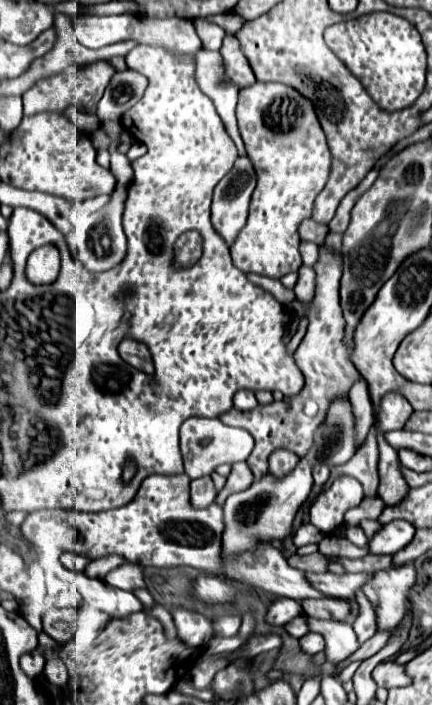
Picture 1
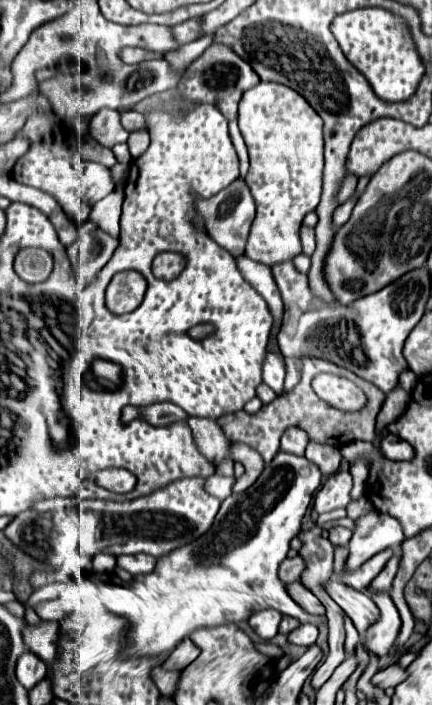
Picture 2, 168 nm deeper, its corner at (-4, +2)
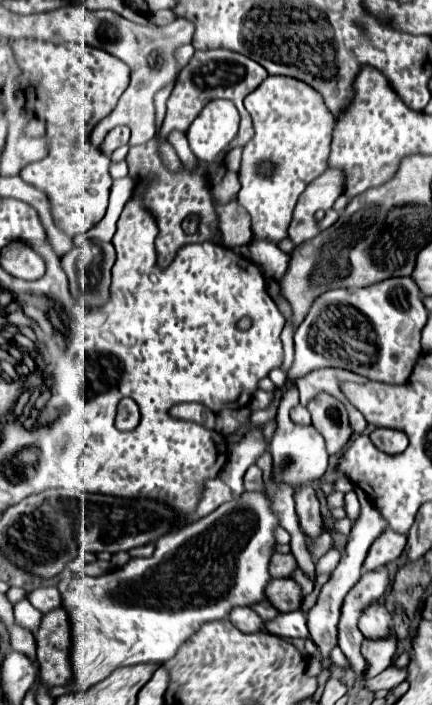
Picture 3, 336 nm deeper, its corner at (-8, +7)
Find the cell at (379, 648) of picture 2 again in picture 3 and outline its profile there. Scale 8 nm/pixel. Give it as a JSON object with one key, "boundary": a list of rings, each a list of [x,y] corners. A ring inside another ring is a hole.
{"boundary":[[[391,632],[387,638],[379,640],[363,640],[361,652],[367,660],[367,672],[365,678],[373,678],[379,672],[383,672],[387,666],[391,666],[397,650],[397,636]]]}

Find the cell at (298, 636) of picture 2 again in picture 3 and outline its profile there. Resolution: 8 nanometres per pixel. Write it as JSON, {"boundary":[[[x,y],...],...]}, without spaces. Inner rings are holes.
{"boundary":[[[297,610],[297,612],[287,612],[279,614],[275,620],[265,622],[265,630],[281,636],[281,638],[307,638],[307,614]]]}

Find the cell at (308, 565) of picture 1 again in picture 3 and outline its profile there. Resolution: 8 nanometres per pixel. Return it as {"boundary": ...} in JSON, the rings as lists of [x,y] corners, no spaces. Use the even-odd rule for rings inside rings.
{"boundary":[[[273,554],[269,572],[273,578],[289,578],[297,568],[297,560],[293,554]]]}

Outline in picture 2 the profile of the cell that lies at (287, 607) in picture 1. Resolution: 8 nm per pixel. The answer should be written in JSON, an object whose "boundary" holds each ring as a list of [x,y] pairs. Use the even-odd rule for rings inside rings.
{"boundary":[[[265,609],[265,611],[255,611],[247,623],[251,625],[251,629],[265,641],[273,639],[277,635],[277,625],[281,621],[281,613],[273,611],[273,609]]]}

